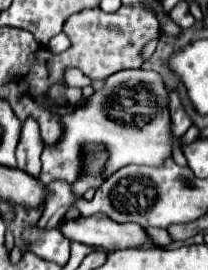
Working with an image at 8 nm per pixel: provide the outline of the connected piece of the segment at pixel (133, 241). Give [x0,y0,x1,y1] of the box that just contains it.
[58,213,152,251]

